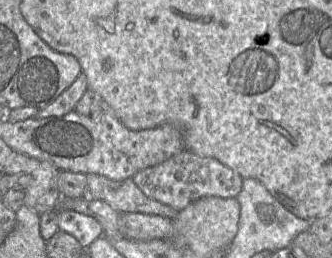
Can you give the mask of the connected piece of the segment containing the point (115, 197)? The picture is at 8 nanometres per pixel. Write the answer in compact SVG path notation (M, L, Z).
M93 173L86 176L89 198L104 201L119 213L159 215L173 220L180 212L147 197L135 185L133 178L113 181Z

